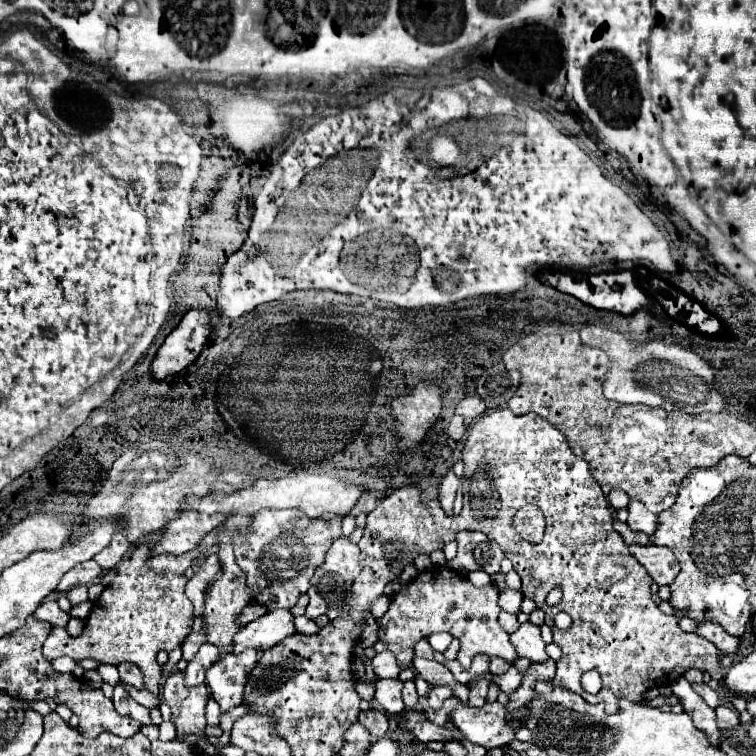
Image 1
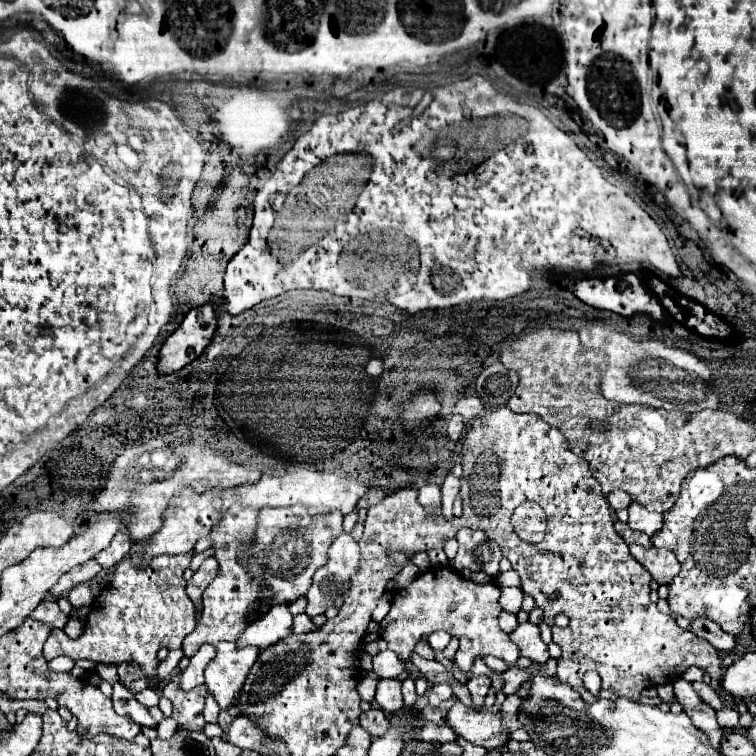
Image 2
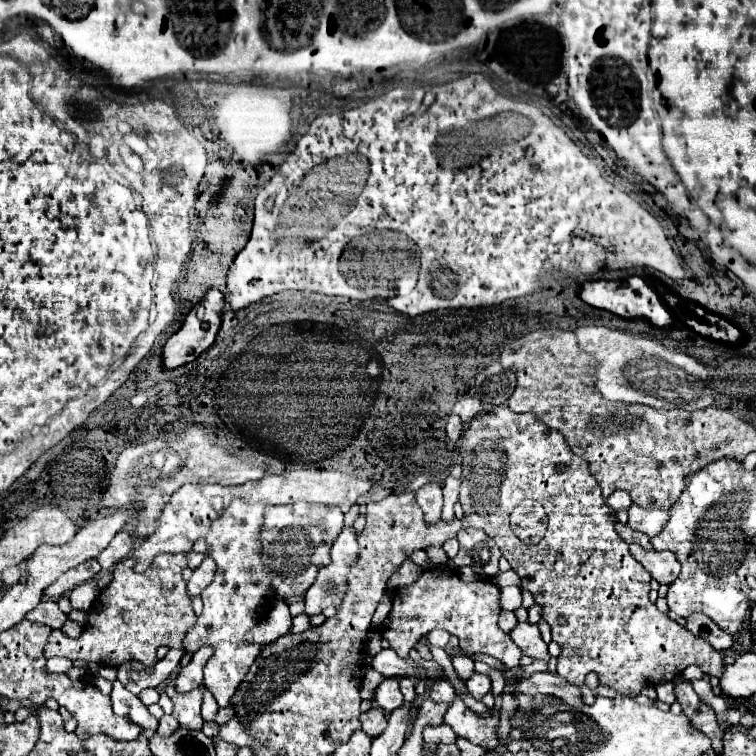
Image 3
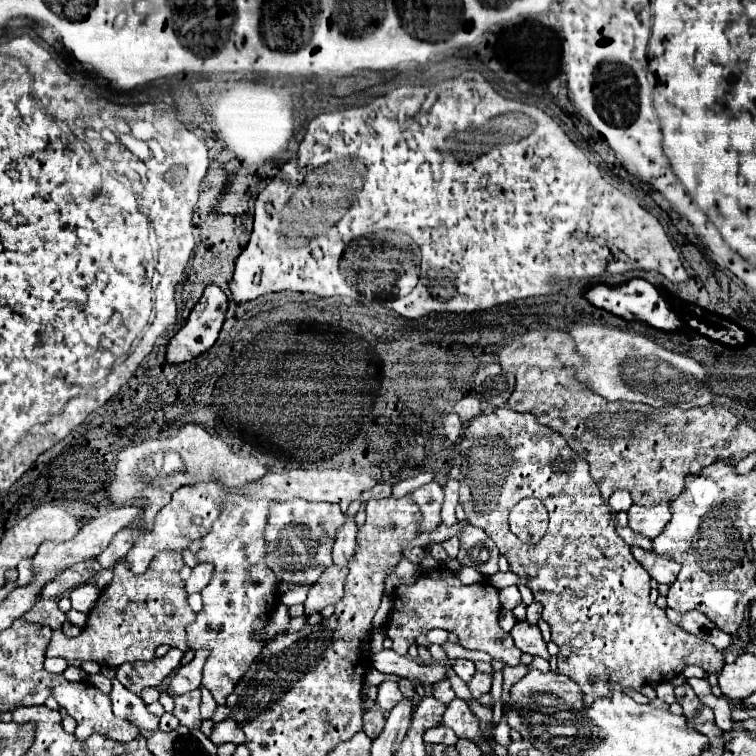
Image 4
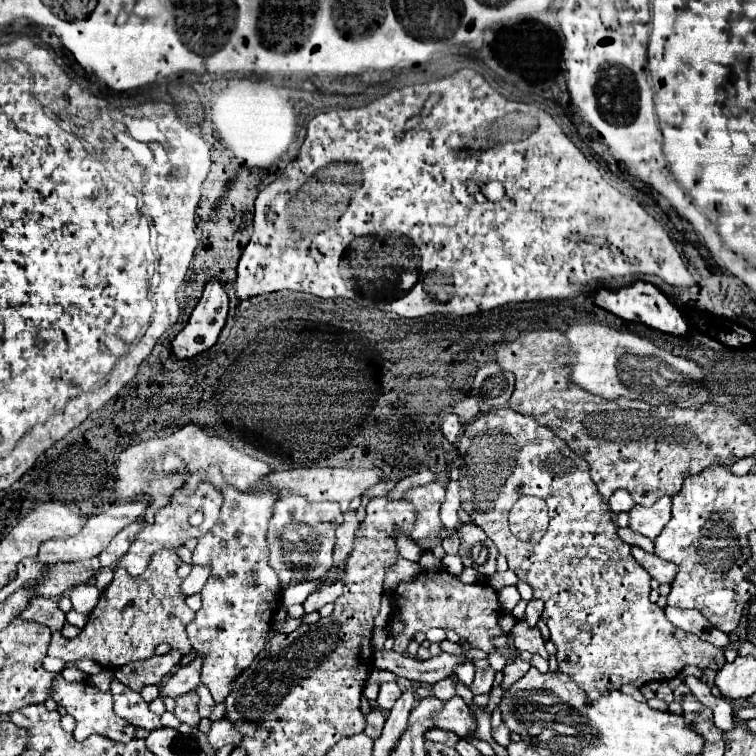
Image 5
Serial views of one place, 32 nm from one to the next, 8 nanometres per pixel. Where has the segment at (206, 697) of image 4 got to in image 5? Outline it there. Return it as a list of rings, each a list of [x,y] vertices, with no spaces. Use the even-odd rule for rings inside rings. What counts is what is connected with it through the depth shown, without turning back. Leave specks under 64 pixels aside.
[[[200,684],[200,688],[196,688],[196,692],[198,692],[198,696],[200,696],[200,702],[198,702],[200,716],[202,716],[202,718],[210,718],[212,708],[214,708],[214,704],[216,704],[214,698],[212,698],[212,694],[210,694],[210,690]]]

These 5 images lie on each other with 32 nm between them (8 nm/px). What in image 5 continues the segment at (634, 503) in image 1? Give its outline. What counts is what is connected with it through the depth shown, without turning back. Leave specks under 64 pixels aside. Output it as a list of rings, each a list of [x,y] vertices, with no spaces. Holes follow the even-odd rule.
[[[660,498],[654,506],[634,506],[628,516],[630,516],[630,528],[650,540],[654,540],[662,528],[670,522],[670,504],[672,498]]]

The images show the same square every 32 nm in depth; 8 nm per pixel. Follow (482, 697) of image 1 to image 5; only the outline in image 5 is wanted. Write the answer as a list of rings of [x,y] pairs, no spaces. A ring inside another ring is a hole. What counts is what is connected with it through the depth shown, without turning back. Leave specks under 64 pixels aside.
[[[492,668],[486,670],[486,672],[476,670],[476,676],[474,676],[474,682],[472,682],[470,690],[472,690],[474,696],[478,696],[478,694],[488,694],[490,688],[492,688],[492,682],[494,682],[494,670],[492,670]]]

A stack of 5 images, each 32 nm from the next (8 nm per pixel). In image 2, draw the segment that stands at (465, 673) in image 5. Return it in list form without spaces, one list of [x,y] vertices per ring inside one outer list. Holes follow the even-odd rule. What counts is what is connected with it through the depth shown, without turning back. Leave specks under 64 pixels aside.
[[[430,568],[426,572],[422,572],[410,586],[398,590],[392,598],[392,606],[390,606],[390,612],[384,616],[382,620],[382,626],[380,626],[380,638],[388,642],[388,648],[392,652],[396,652],[396,656],[404,662],[410,660],[414,646],[420,638],[436,632],[436,630],[446,630],[450,632],[452,636],[456,636],[460,640],[460,650],[456,652],[456,658],[454,662],[464,670],[468,672],[470,670],[470,664],[474,662],[476,656],[494,656],[503,660],[509,667],[515,666],[520,652],[517,646],[510,641],[509,634],[506,634],[500,626],[498,626],[498,614],[502,612],[500,604],[498,604],[498,598],[500,598],[500,588],[496,584],[474,584],[470,580],[464,580],[456,570],[452,568]]]

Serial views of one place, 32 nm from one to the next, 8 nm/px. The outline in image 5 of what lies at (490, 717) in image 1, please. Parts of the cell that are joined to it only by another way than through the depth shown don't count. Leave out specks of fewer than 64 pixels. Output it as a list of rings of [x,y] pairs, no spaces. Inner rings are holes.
[[[454,696],[448,702],[444,702],[444,708],[440,712],[434,712],[432,722],[434,722],[436,728],[452,730],[460,738],[476,734],[476,718],[472,720],[468,704],[458,696]]]

